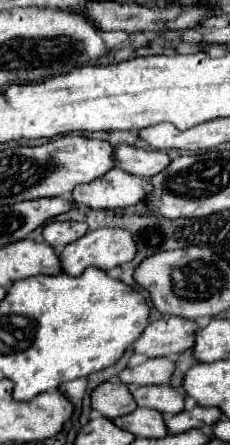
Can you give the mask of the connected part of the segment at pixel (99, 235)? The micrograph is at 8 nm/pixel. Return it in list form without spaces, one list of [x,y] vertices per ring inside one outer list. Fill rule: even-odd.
[[[95,229],[69,243],[61,251],[61,265],[67,275],[81,275],[87,267],[111,271],[129,263],[137,253],[133,235],[125,229]]]

